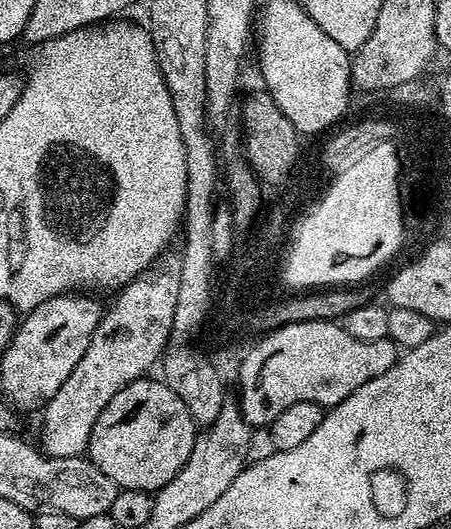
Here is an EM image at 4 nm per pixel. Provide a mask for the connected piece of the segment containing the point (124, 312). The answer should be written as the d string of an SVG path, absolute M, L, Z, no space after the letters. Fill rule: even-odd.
M155 264L147 268L141 275L136 276L118 291L118 296L110 308L106 309L99 320L97 330L93 332L89 347L85 355L77 362L77 366L66 378L64 385L53 398L48 400L42 409L43 415L43 444L41 448L48 456L73 457L82 455L88 444L92 426L96 424L100 412L112 400L113 395L119 393L127 384L142 379L153 364L162 359L172 334L173 315L177 308L178 291L180 290L180 276L173 265L161 266Z

